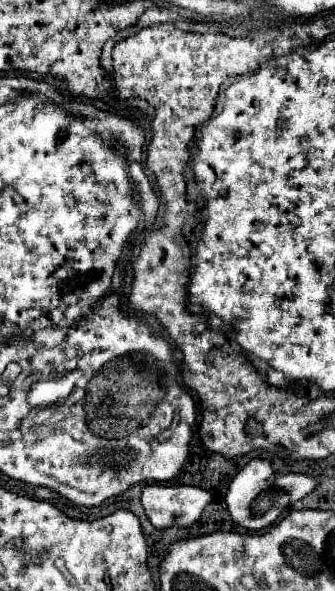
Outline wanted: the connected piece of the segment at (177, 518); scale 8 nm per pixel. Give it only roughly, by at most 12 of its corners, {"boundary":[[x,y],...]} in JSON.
{"boundary":[[146,485],[142,507],[156,529],[194,525],[210,493]]}

